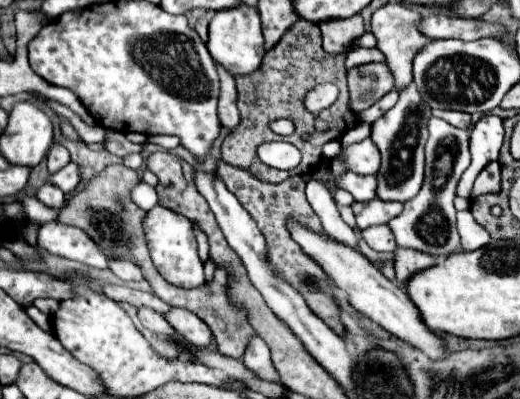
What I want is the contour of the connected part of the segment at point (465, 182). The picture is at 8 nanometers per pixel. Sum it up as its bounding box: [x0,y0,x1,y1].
[457,115,503,197]

